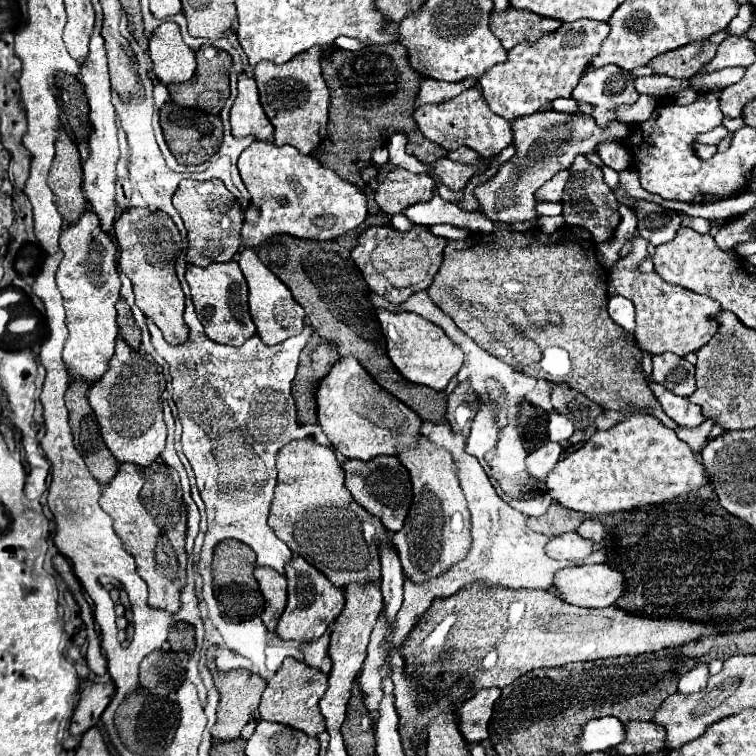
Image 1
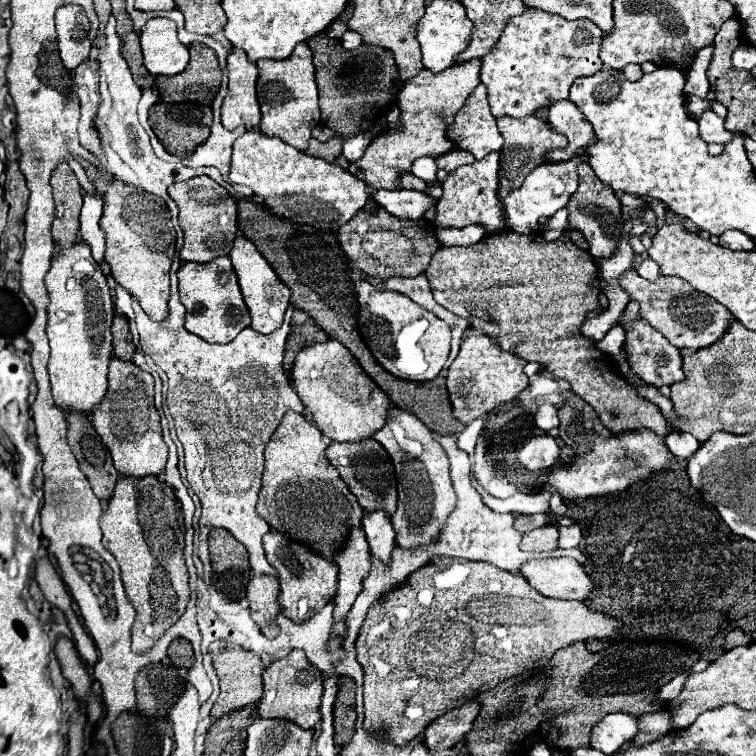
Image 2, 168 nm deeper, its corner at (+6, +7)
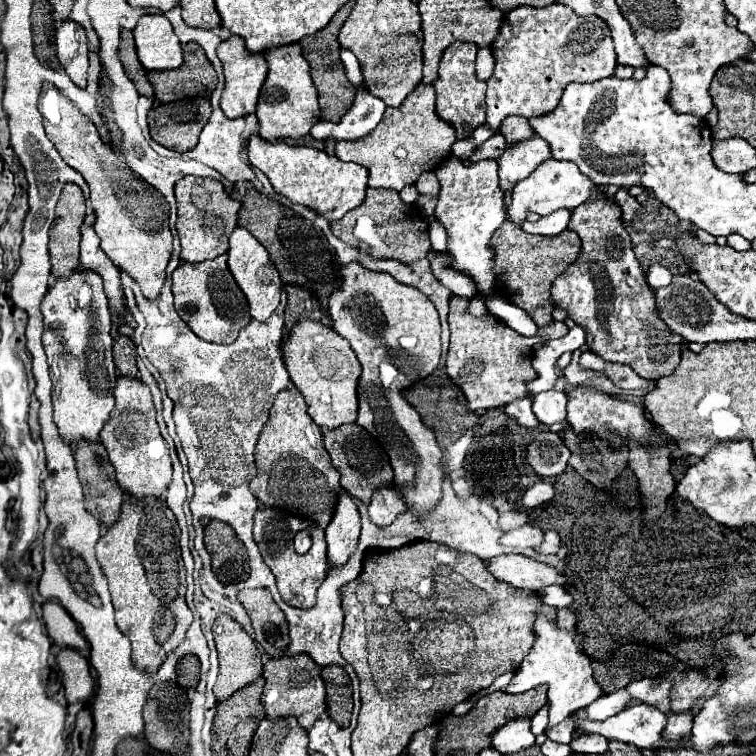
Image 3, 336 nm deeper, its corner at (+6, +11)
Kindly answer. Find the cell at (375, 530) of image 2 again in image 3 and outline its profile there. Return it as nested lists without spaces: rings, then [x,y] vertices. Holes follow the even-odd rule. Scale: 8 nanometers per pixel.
[[[396,486],[378,488],[372,494],[372,502],[368,506],[370,520],[376,526],[386,526],[394,522],[394,518],[406,510],[406,502],[402,500],[402,494],[396,490]]]

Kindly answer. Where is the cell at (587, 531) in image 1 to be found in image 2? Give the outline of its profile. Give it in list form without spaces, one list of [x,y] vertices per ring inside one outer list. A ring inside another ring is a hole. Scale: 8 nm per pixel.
[[[576,522],[560,528],[560,548],[574,548],[580,544],[580,540],[582,540],[582,530]]]

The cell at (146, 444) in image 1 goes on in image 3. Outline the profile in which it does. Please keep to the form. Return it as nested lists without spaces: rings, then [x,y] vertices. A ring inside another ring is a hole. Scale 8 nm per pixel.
[[[120,376],[114,390],[114,398],[116,406],[114,412],[110,414],[110,424],[106,424],[106,428],[102,430],[102,444],[116,470],[116,480],[120,488],[132,494],[134,498],[140,500],[148,496],[160,498],[172,482],[172,464],[168,444],[164,442],[158,430],[150,388],[140,380]]]

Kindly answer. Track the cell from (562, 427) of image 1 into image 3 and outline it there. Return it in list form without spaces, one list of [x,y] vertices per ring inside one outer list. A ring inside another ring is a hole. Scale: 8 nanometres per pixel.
[[[552,388],[552,390],[540,392],[540,394],[534,396],[532,410],[534,410],[540,424],[552,426],[554,422],[564,422],[566,420],[566,402],[568,402],[566,392],[558,390],[558,388]]]

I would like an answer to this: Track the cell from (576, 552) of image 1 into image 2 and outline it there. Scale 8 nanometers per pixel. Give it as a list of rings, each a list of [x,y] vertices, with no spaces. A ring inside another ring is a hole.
[[[548,524],[536,528],[522,538],[522,550],[556,550],[558,548],[558,526]]]

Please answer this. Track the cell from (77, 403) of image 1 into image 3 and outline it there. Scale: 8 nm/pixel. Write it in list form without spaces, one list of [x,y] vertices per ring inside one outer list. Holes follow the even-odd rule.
[[[82,444],[82,448],[74,450],[74,458],[76,458],[76,468],[78,468],[78,476],[84,488],[84,506],[86,510],[100,522],[100,526],[104,530],[108,530],[112,524],[118,522],[120,516],[120,508],[124,502],[124,492],[116,482],[114,476],[114,466],[110,464],[104,446],[98,444]]]

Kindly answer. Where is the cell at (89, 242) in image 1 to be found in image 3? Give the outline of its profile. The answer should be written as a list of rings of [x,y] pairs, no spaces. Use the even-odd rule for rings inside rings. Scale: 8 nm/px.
[[[76,270],[68,280],[56,280],[42,300],[42,314],[42,344],[50,366],[54,422],[60,436],[70,446],[80,440],[100,442],[100,430],[114,408],[114,386],[118,380],[112,362],[112,316],[102,278],[94,272]]]

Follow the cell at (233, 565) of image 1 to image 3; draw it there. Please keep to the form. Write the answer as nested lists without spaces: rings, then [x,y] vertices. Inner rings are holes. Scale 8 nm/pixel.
[[[210,520],[210,524],[204,528],[204,544],[212,556],[212,570],[222,584],[238,584],[248,576],[250,566],[246,548],[228,524]],[[224,574],[234,574],[236,580],[226,580]]]

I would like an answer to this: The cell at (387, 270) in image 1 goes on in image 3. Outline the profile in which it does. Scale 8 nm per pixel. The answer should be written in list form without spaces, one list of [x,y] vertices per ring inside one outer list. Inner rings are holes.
[[[368,188],[364,202],[346,212],[340,220],[332,220],[332,234],[340,240],[356,246],[360,252],[378,258],[394,258],[404,264],[412,264],[418,258],[424,258],[430,250],[428,222],[418,218],[420,210],[416,204],[404,204],[396,190],[376,190]]]

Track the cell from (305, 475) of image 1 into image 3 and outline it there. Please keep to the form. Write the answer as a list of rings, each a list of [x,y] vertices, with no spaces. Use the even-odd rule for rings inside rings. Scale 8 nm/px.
[[[296,388],[278,392],[278,396],[270,408],[270,418],[268,418],[266,426],[262,428],[262,432],[258,436],[258,444],[254,448],[254,460],[256,460],[258,472],[250,482],[250,490],[262,504],[284,508],[296,516],[302,516],[302,518],[312,520],[318,526],[326,528],[332,520],[336,496],[344,490],[340,486],[340,474],[334,470],[330,456],[324,448],[322,432],[320,432],[318,424],[308,416],[306,410],[308,410],[308,406],[304,402],[304,396]]]

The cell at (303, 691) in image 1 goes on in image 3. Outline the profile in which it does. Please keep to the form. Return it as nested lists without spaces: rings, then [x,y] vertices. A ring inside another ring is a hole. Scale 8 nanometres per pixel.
[[[300,654],[296,658],[270,658],[264,664],[264,692],[262,704],[268,718],[286,718],[294,716],[304,730],[310,730],[318,716],[326,710],[326,688],[320,676],[320,666],[310,660],[310,656]]]

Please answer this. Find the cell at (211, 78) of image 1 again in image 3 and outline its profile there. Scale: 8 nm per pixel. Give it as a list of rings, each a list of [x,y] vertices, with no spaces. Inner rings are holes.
[[[188,42],[182,46],[182,50],[184,62],[180,68],[150,70],[146,74],[160,104],[168,104],[190,96],[208,98],[210,92],[216,88],[216,72],[202,48],[194,42]]]

